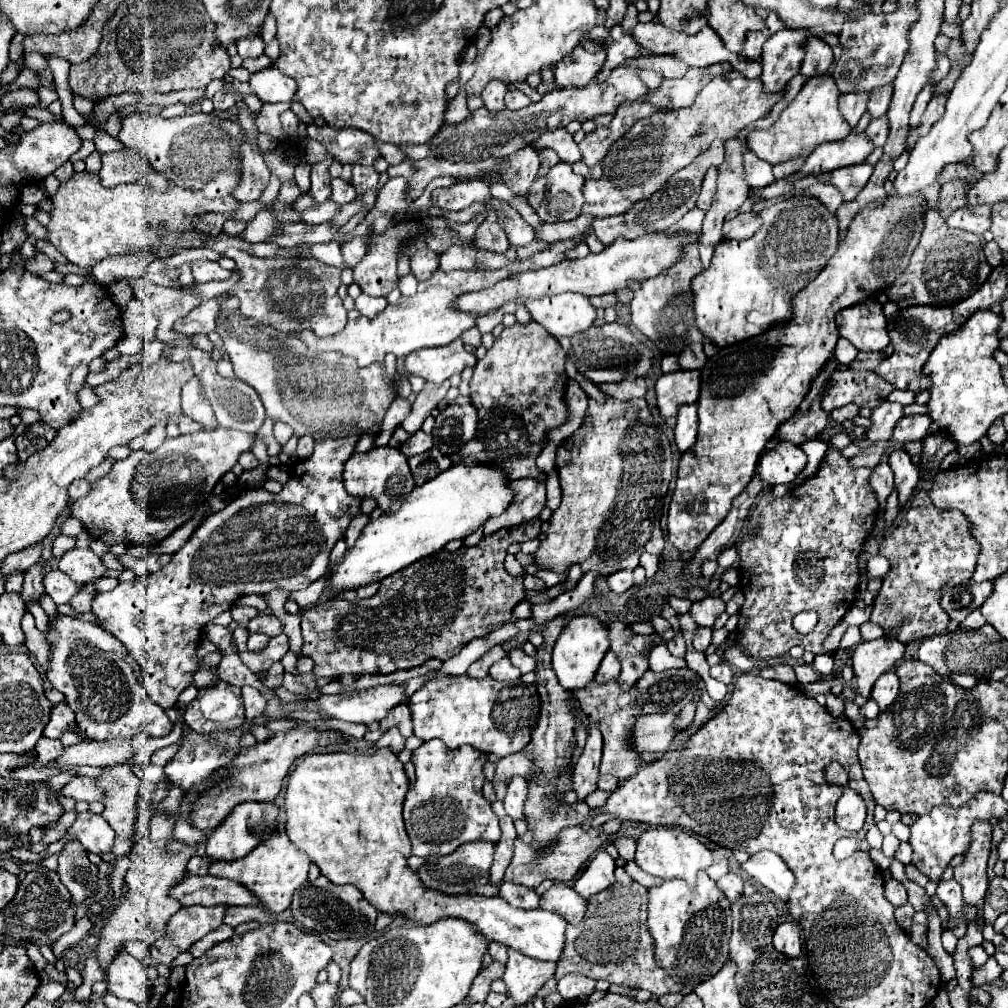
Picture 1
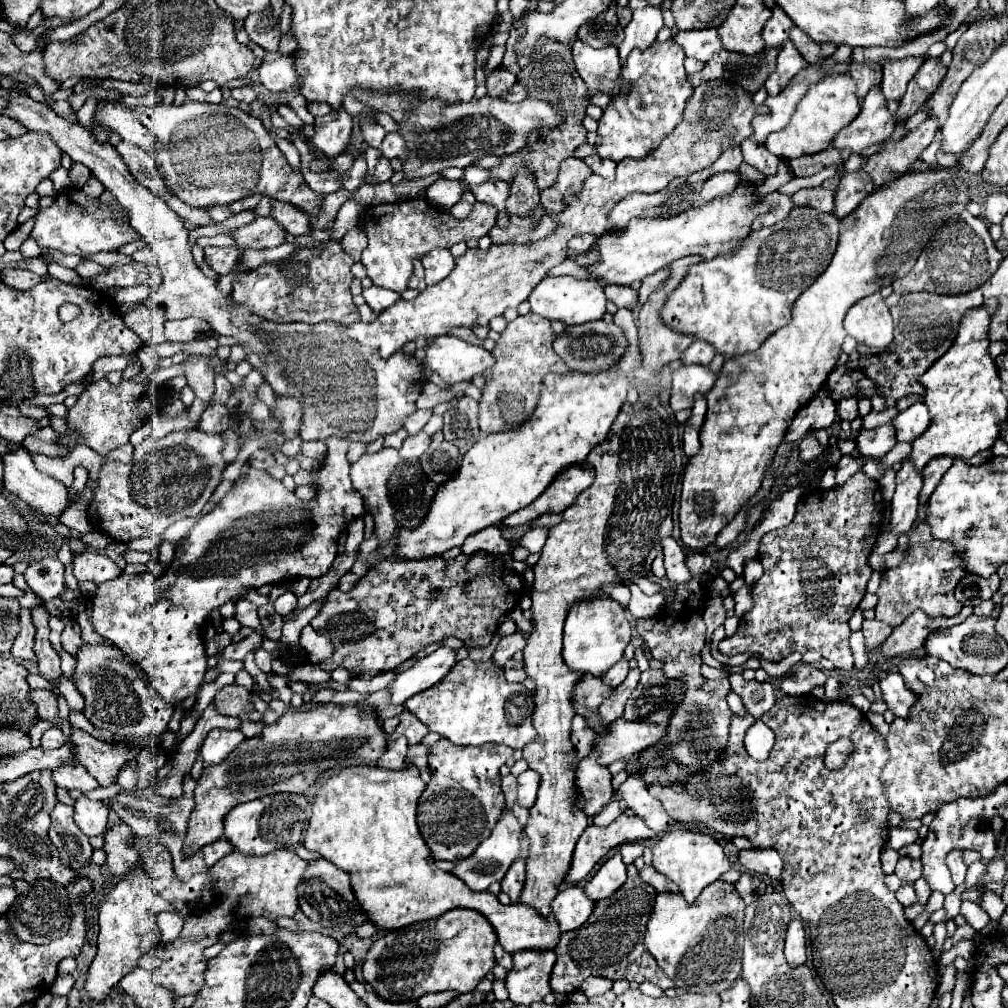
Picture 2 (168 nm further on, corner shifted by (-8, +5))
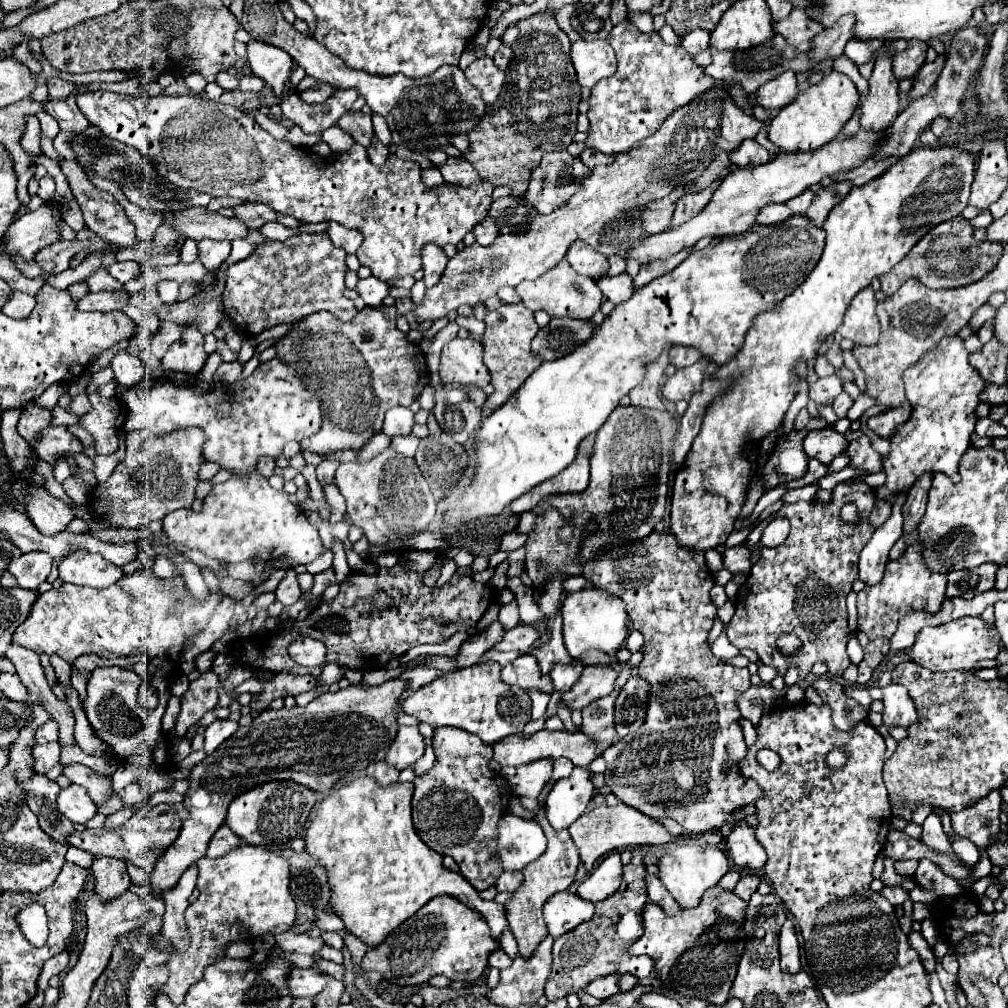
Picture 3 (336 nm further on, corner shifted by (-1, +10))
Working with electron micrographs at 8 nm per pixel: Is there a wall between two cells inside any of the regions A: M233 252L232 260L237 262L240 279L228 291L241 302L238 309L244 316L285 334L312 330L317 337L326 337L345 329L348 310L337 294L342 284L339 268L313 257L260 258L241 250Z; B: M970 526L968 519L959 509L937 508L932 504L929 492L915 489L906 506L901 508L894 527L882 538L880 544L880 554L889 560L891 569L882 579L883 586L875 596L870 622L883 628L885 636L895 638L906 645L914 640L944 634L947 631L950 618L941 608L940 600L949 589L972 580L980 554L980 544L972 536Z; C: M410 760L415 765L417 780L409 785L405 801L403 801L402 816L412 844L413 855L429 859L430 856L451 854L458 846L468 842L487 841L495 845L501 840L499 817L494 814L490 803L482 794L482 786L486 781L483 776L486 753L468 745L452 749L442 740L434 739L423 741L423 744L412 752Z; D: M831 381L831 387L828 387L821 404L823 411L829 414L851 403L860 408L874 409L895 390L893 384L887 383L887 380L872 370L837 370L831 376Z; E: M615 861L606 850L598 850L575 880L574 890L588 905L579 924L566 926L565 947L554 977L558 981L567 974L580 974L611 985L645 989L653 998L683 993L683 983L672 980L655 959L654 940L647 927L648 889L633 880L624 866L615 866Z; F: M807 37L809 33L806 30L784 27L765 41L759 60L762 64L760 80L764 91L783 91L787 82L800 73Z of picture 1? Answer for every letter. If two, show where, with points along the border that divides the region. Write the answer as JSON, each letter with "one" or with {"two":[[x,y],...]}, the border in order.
{"A":"one","B":"one","C":"one","D":"one","E":{"two":[[616,866],[613,871],[614,882],[595,893],[588,901]]},"F":"one"}

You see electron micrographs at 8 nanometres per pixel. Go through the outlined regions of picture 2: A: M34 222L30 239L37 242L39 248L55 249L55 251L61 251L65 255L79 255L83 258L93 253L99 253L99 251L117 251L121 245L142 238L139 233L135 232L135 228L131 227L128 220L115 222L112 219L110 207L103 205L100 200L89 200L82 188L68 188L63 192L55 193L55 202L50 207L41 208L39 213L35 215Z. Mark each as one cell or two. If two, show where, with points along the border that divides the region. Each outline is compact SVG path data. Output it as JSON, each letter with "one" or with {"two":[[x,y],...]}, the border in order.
{"A":"one"}

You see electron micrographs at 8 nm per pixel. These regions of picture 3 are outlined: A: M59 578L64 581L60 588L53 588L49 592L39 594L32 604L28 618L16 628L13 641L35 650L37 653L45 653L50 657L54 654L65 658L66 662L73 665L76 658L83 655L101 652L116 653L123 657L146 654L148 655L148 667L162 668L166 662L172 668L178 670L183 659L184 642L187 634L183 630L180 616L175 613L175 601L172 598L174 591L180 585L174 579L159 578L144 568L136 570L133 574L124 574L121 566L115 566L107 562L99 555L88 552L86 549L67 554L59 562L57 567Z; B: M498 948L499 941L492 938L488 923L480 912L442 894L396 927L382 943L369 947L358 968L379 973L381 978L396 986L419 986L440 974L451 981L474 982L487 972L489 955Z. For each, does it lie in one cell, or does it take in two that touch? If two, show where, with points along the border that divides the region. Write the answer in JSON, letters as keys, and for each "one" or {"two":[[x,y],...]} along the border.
{"A":{"two":[[124,574],[103,588],[65,583]]},"B":"one"}

